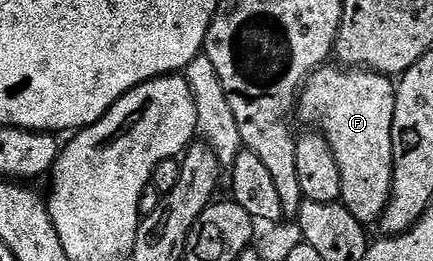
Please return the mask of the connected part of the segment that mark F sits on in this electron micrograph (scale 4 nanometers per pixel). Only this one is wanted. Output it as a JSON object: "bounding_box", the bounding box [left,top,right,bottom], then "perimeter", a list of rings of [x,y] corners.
{"bounding_box":[298,65,396,224],"perimeter":[[[325,65],[316,71],[304,83],[298,95],[298,114],[308,122],[317,122],[319,133],[330,144],[334,152],[334,160],[338,164],[338,172],[342,176],[342,192],[340,202],[365,224],[379,223],[382,212],[390,200],[392,177],[394,176],[394,144],[392,129],[394,128],[394,104],[396,103],[396,86],[387,74],[378,74],[374,70],[363,68],[341,68],[339,65]]]}

